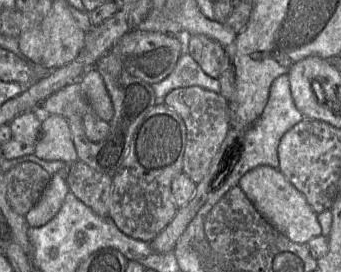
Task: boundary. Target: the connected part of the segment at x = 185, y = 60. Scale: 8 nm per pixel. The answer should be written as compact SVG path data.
M187 52L181 54L174 70L165 79L151 86L156 103L163 103L170 91L182 87L200 86L215 93L221 91L219 79L206 74Z

